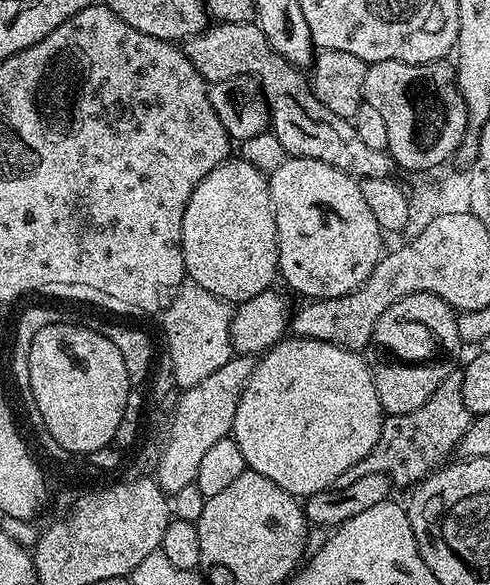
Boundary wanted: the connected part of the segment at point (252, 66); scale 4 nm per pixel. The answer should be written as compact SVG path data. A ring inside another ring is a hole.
M215 23L213 26L207 27L206 31L201 32L199 36L191 36L189 40L185 41L184 51L192 62L192 66L196 66L196 70L207 82L227 80L237 76L252 76L258 81L266 99L266 105L270 108L272 133L274 132L275 138L278 139L279 146L286 151L287 157L303 156L320 162L328 162L332 166L336 166L336 170L347 172L349 176L355 178L387 178L391 175L390 171L395 171L396 165L390 157L389 151L381 152L370 149L360 139L360 134L356 134L351 121L332 114L332 110L328 110L328 106L324 106L324 102L320 102L320 98L316 98L313 88L310 87L307 73L303 69L297 68L295 64L289 64L280 54L276 54L276 50L272 50L268 38L264 38L257 23Z

